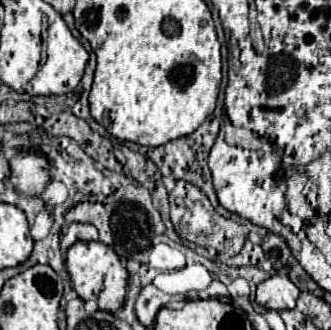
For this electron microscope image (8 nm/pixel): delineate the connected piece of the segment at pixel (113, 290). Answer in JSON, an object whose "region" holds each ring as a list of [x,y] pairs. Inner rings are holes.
{"region":[[[94,240],[76,242],[68,248],[66,268],[68,268],[74,290],[84,302],[94,300],[104,312],[116,312],[124,304],[126,290],[128,290],[128,272],[122,266],[122,260],[118,258],[118,254],[110,246],[102,242],[94,242]],[[104,274],[110,274],[110,276],[104,276]]]}

